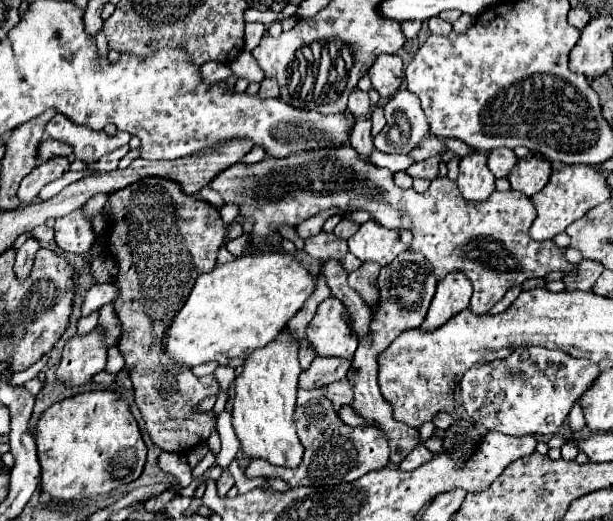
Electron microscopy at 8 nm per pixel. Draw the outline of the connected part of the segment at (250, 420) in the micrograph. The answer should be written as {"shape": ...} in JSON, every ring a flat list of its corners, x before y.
{"shape":[[287,329,275,345,251,353,251,361,243,365,243,373,235,379,233,429,247,459,265,459,279,467,297,467,303,459,303,445,295,433,295,401,301,369,297,361,299,343]]}

